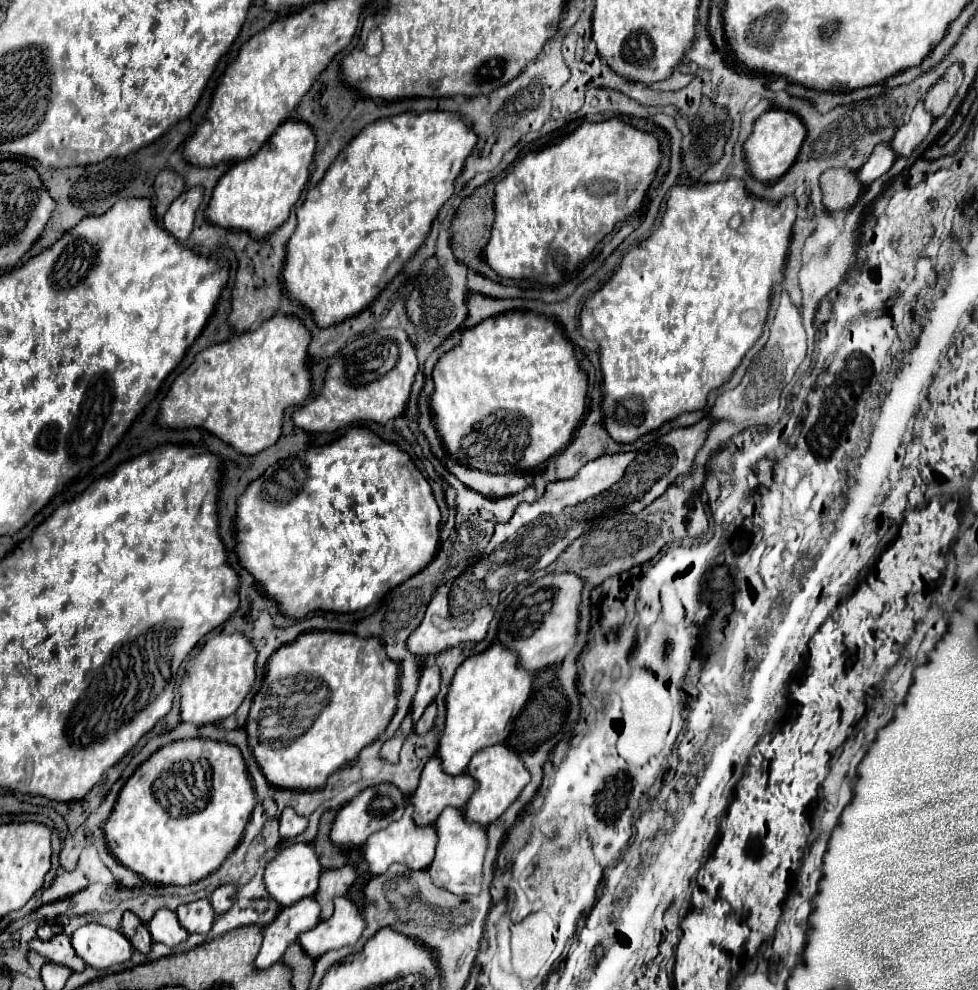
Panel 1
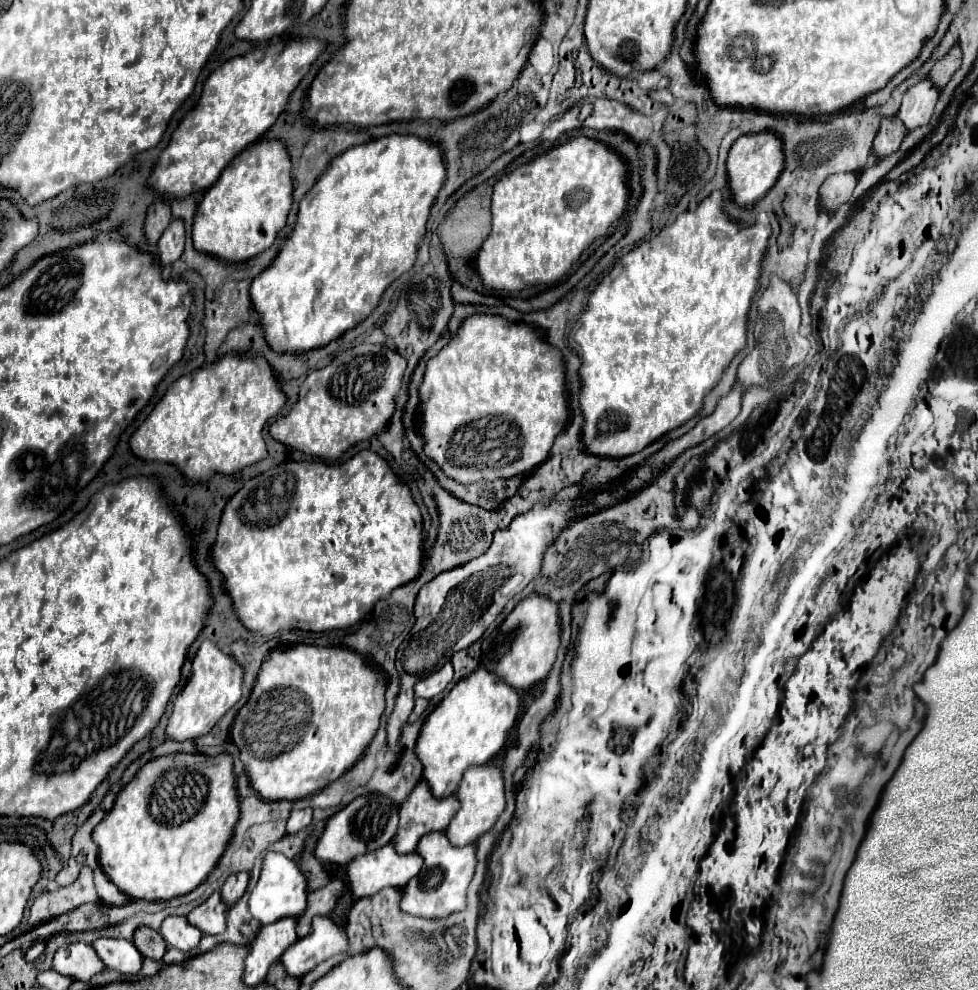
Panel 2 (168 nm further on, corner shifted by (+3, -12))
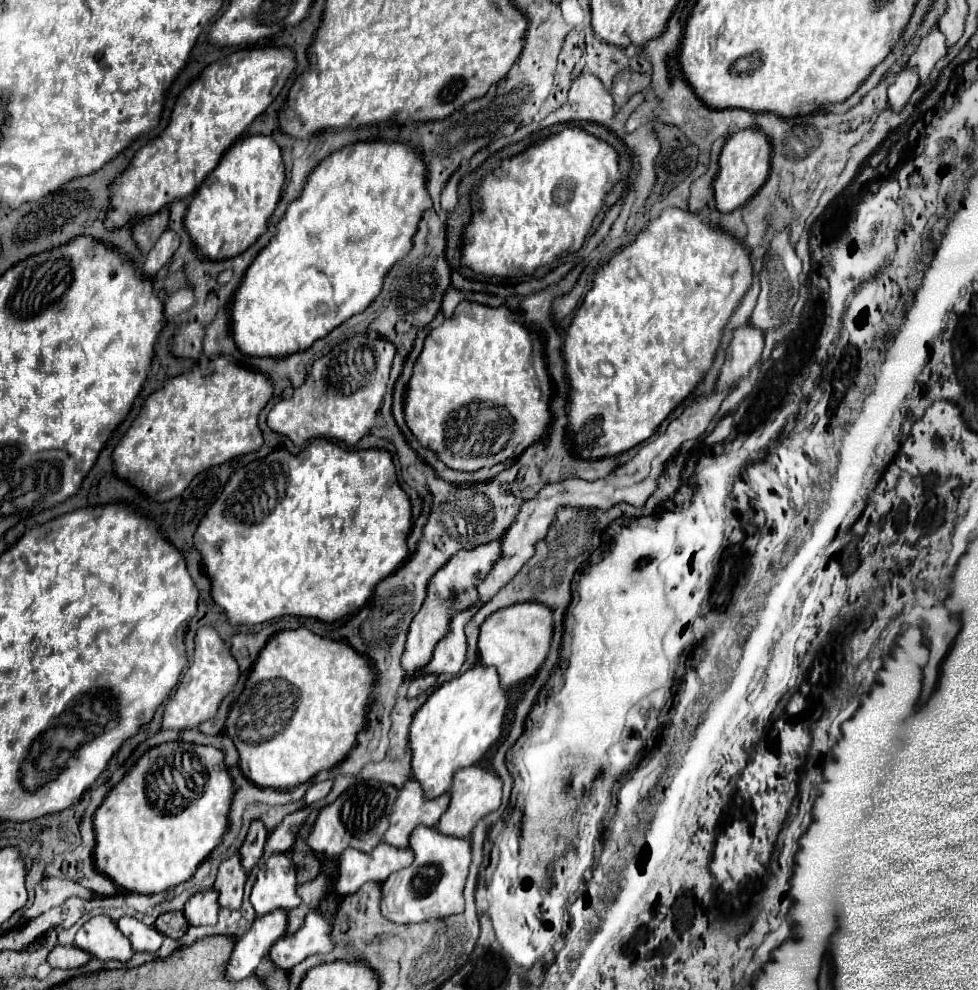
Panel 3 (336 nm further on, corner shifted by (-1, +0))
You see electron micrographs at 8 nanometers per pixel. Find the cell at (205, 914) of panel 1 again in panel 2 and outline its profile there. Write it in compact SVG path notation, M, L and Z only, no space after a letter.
M214 891L202 905L198 905L188 913L188 919L190 923L198 925L202 933L218 935L218 933L224 933L226 929L226 909L228 905L222 901L220 891Z

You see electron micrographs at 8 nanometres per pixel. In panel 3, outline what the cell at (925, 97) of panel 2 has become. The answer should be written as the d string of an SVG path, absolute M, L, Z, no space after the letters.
M932 29L932 33L920 41L920 47L918 47L918 51L910 57L908 67L918 73L922 87L926 87L926 85L930 83L930 71L934 69L934 65L936 65L946 53L948 53L948 49L946 49L944 35L942 35L938 29Z

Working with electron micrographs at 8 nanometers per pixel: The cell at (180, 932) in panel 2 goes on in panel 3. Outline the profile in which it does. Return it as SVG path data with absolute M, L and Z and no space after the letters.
M214 889L200 891L190 897L182 909L188 925L214 925L218 921L218 893Z

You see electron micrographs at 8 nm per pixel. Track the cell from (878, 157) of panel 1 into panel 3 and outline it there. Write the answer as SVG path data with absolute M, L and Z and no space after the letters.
M904 67L898 75L896 75L896 81L888 87L888 105L892 111L900 113L904 111L906 103L910 101L912 93L916 91L918 87L918 75L914 71L910 71L908 67Z

